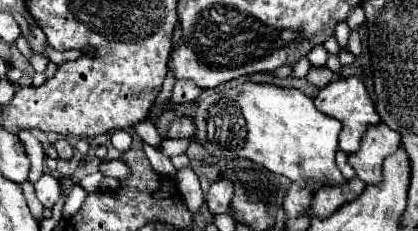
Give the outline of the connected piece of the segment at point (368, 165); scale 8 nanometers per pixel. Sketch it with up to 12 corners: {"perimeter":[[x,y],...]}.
{"perimeter":[[380,123],[366,131],[350,165],[364,183],[382,181],[382,161],[402,145]]}

